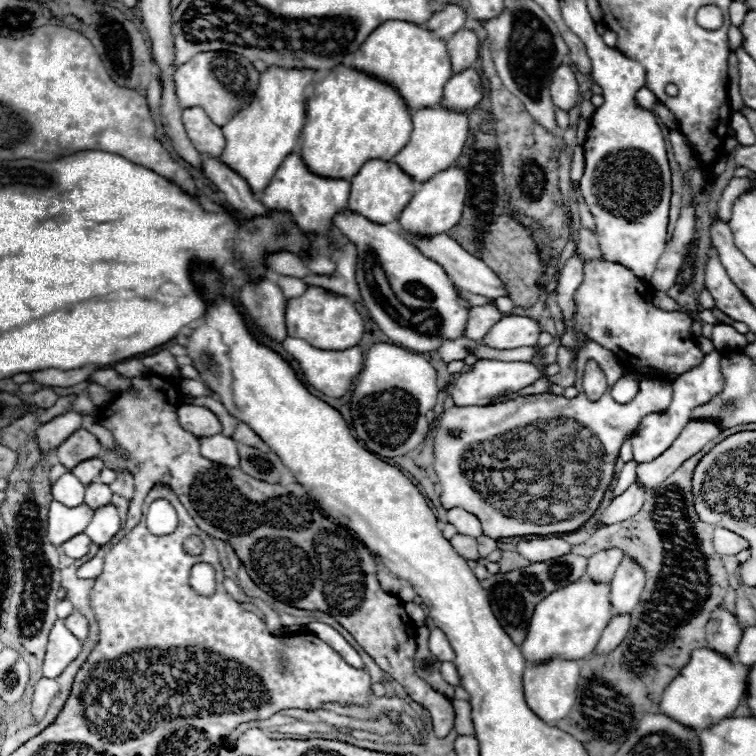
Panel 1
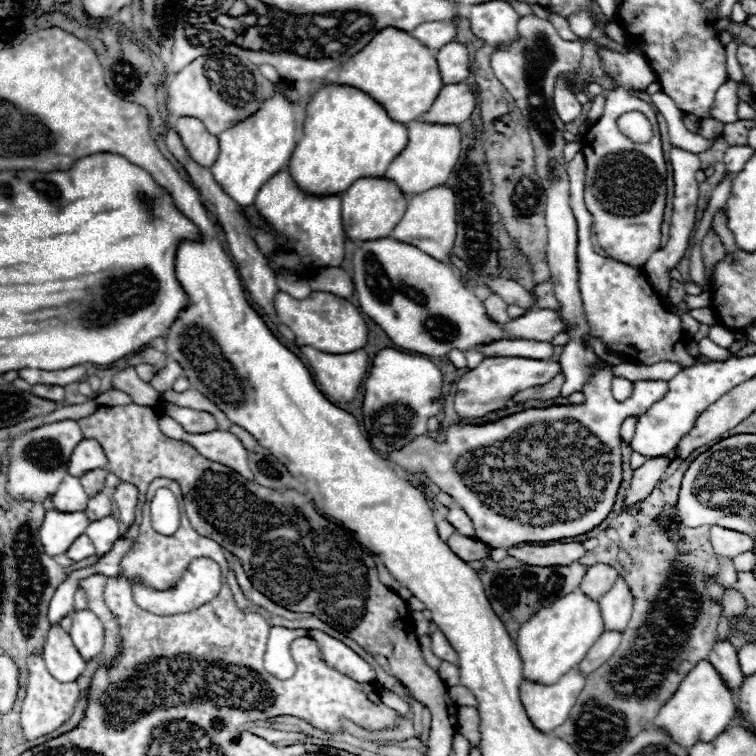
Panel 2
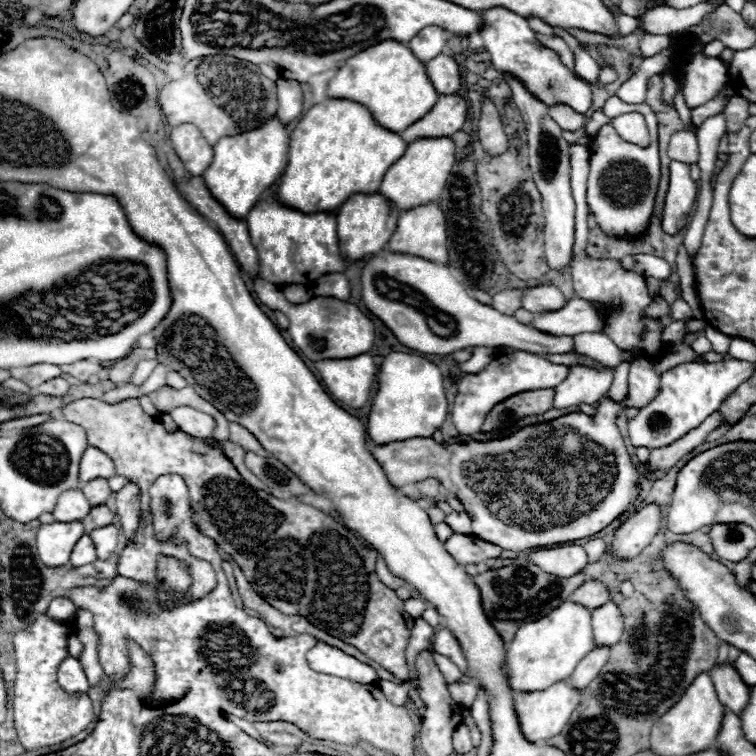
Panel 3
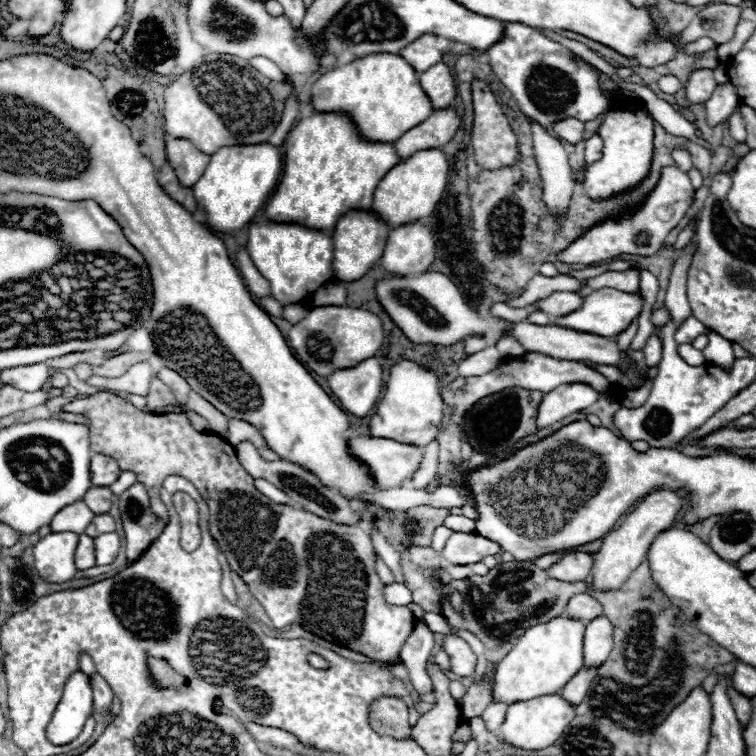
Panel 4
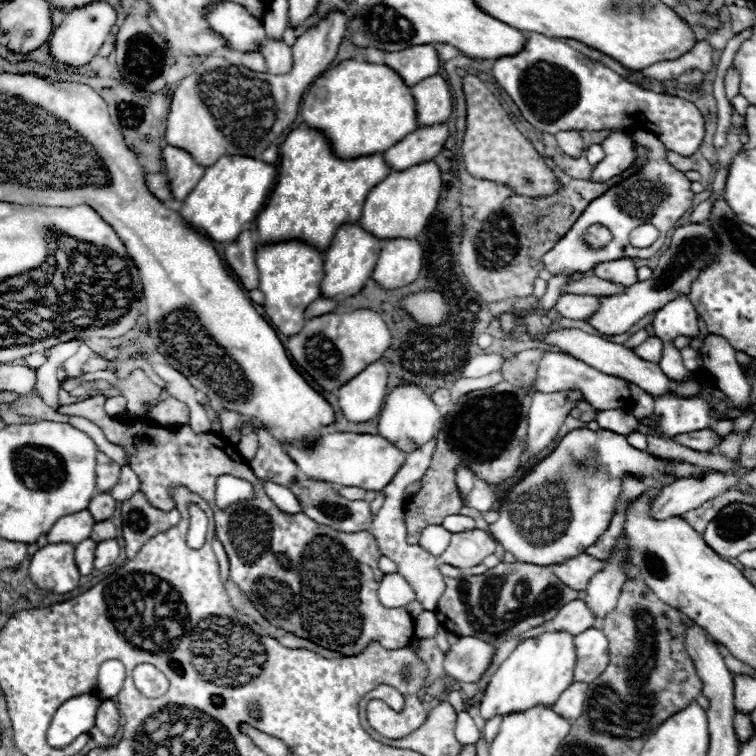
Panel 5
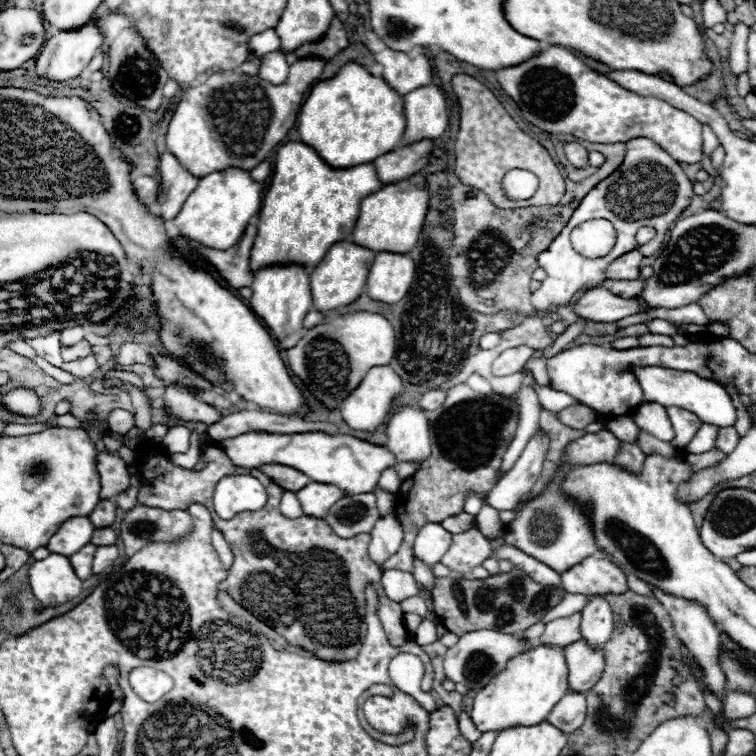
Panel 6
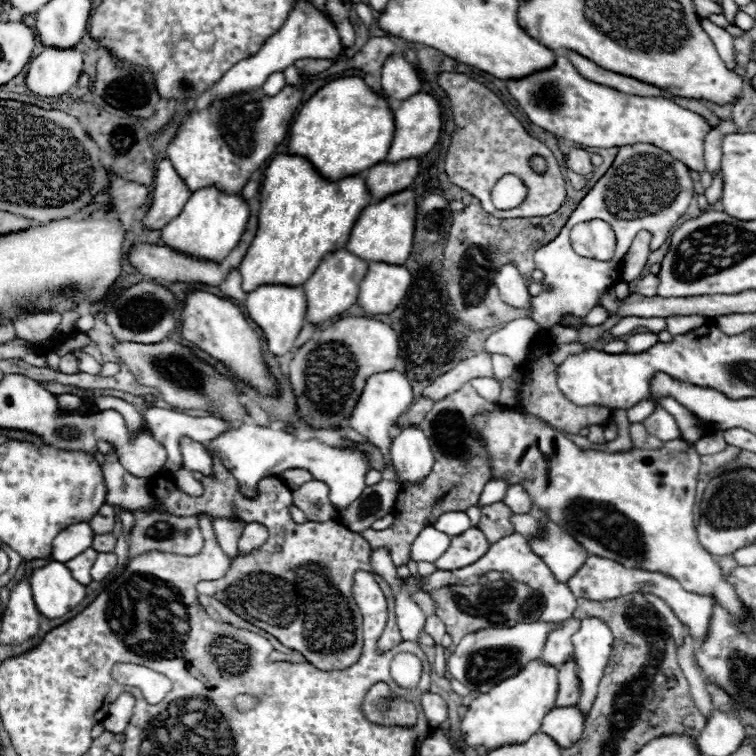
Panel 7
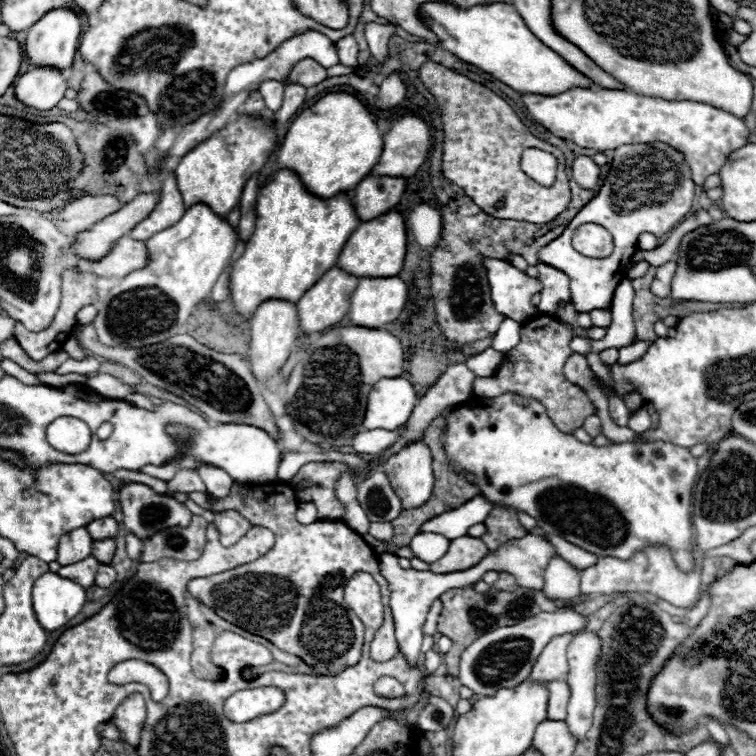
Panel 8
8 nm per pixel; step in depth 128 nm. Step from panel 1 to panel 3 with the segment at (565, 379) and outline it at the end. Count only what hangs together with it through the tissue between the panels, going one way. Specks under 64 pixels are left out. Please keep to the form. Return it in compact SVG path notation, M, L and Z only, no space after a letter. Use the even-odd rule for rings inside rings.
M528 390L514 394L506 398L504 402L498 402L486 416L482 424L484 434L492 436L504 436L504 424L514 424L516 420L522 420L526 416L540 416L546 410L552 408L554 390Z

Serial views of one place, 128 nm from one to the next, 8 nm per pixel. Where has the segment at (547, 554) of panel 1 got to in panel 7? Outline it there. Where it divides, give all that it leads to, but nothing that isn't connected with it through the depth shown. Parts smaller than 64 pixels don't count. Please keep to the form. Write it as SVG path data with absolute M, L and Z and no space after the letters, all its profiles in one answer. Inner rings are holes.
M590 556L580 570L568 580L568 588L576 598L588 598L588 600L612 600L628 594L654 594L662 598L672 612L692 628L692 634L696 640L700 640L706 634L710 616L712 616L712 598L696 592L686 592L674 578L660 574L660 572L650 572L650 570L640 570L640 568L626 568L614 560L600 558L600 556Z

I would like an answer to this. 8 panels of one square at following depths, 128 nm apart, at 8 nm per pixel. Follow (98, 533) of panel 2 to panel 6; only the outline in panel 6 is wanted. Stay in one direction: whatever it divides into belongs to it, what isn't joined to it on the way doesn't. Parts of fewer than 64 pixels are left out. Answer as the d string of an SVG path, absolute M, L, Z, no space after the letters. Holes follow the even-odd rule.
M98 546L96 554L94 554L94 562L92 562L92 572L102 574L106 568L110 568L114 564L116 558L118 558L116 546Z

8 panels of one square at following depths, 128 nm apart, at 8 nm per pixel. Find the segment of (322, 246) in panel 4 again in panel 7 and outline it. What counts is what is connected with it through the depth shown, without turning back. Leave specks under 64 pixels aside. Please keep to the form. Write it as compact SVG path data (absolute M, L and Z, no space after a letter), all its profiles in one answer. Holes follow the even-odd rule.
M260 286L248 294L248 298L244 300L244 306L246 306L246 314L250 316L250 320L254 320L256 326L260 326L270 354L282 356L294 348L294 340L304 326L304 314L306 314L306 296L304 296L302 286L298 288Z

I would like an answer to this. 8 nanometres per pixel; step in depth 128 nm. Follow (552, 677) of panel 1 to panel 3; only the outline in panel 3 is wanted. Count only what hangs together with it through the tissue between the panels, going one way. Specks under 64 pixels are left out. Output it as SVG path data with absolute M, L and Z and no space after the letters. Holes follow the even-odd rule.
M556 682L548 690L540 692L514 694L514 710L524 738L530 742L546 742L554 738L568 724L568 718L572 716L572 710L576 710L578 702L580 702L580 692L570 688L568 682Z

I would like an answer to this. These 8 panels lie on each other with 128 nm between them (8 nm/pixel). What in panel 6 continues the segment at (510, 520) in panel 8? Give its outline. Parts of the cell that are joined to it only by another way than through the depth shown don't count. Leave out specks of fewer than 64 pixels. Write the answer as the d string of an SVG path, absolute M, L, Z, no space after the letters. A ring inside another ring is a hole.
M484 504L480 514L476 516L476 528L486 536L486 538L494 538L494 536L502 536L502 528L504 524L500 522L498 510L492 510L492 506Z

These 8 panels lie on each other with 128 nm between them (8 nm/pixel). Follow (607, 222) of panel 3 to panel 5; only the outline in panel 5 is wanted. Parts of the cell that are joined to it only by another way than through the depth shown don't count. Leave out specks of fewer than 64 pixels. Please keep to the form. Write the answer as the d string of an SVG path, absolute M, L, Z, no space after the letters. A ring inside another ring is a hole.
M612 132L604 142L602 148L606 152L604 160L598 162L594 166L592 172L592 180L594 182L604 182L610 180L612 176L620 174L622 170L630 168L632 162L636 160L636 152L634 152L634 142L632 142L632 134L628 132Z

